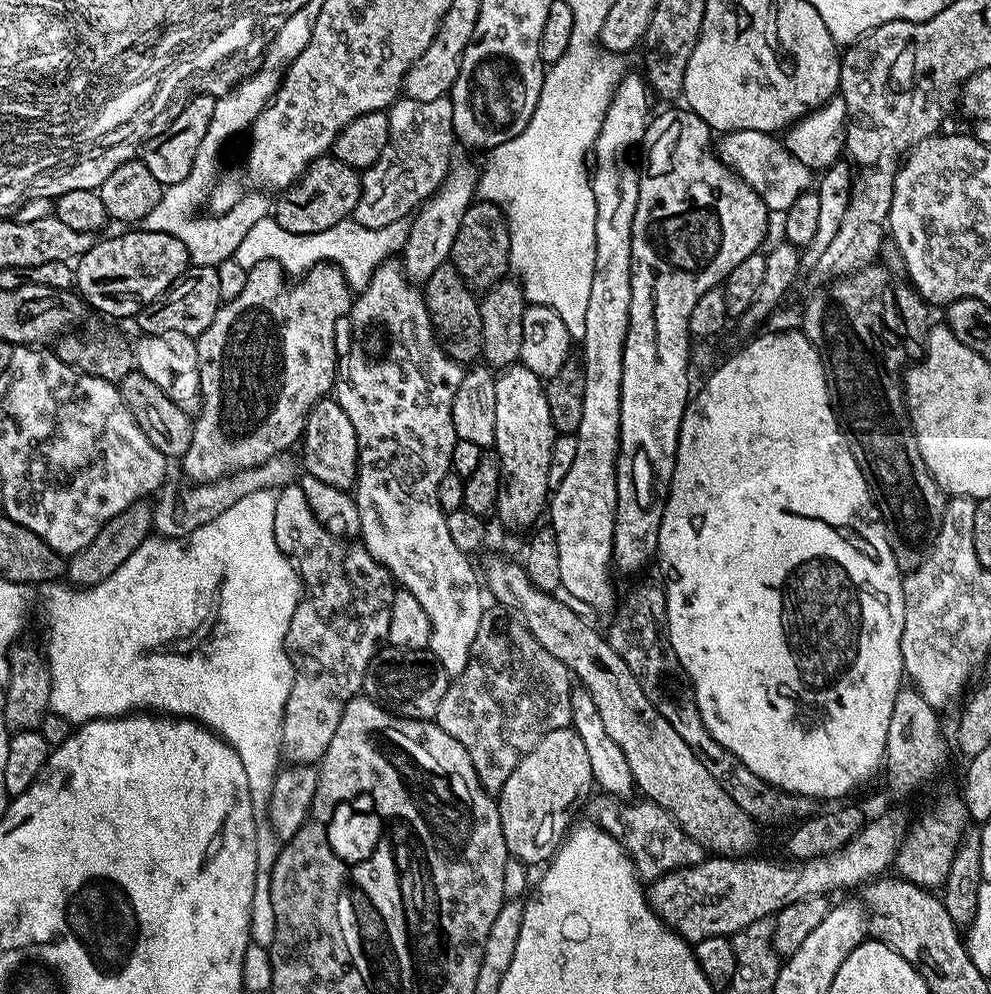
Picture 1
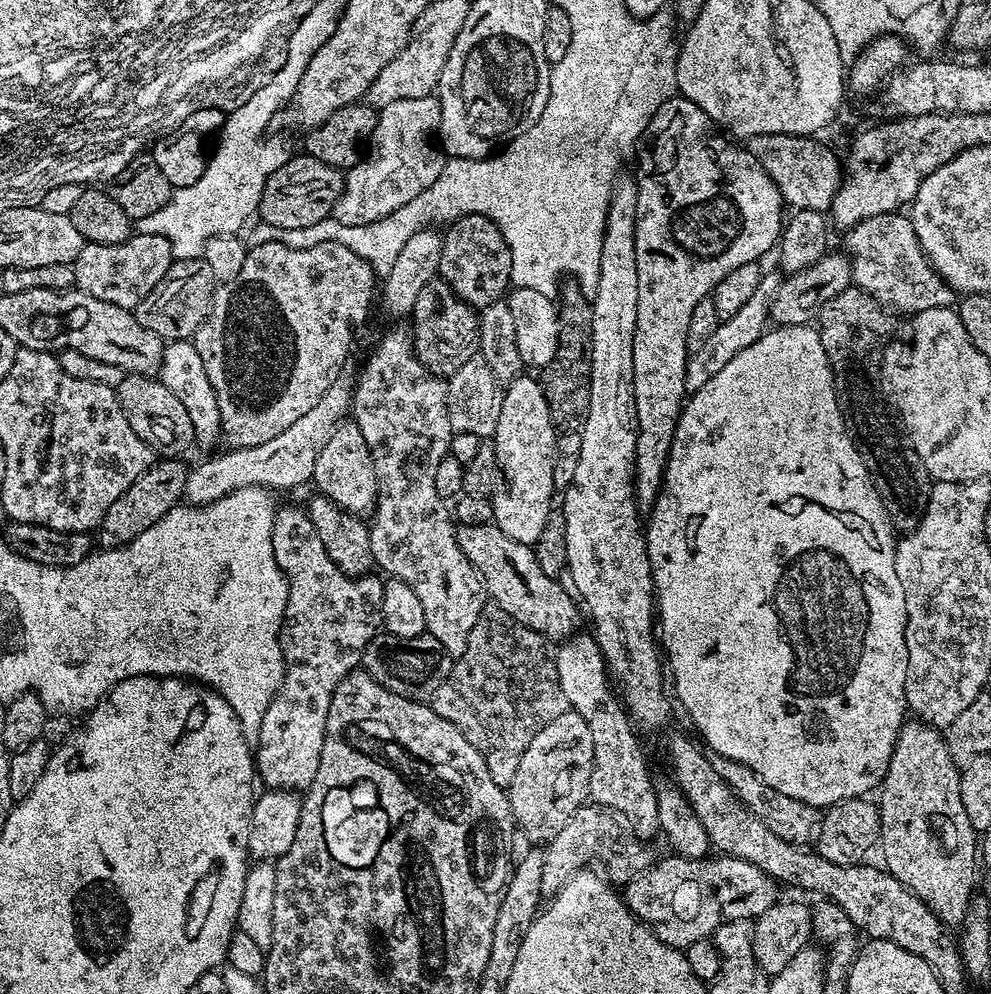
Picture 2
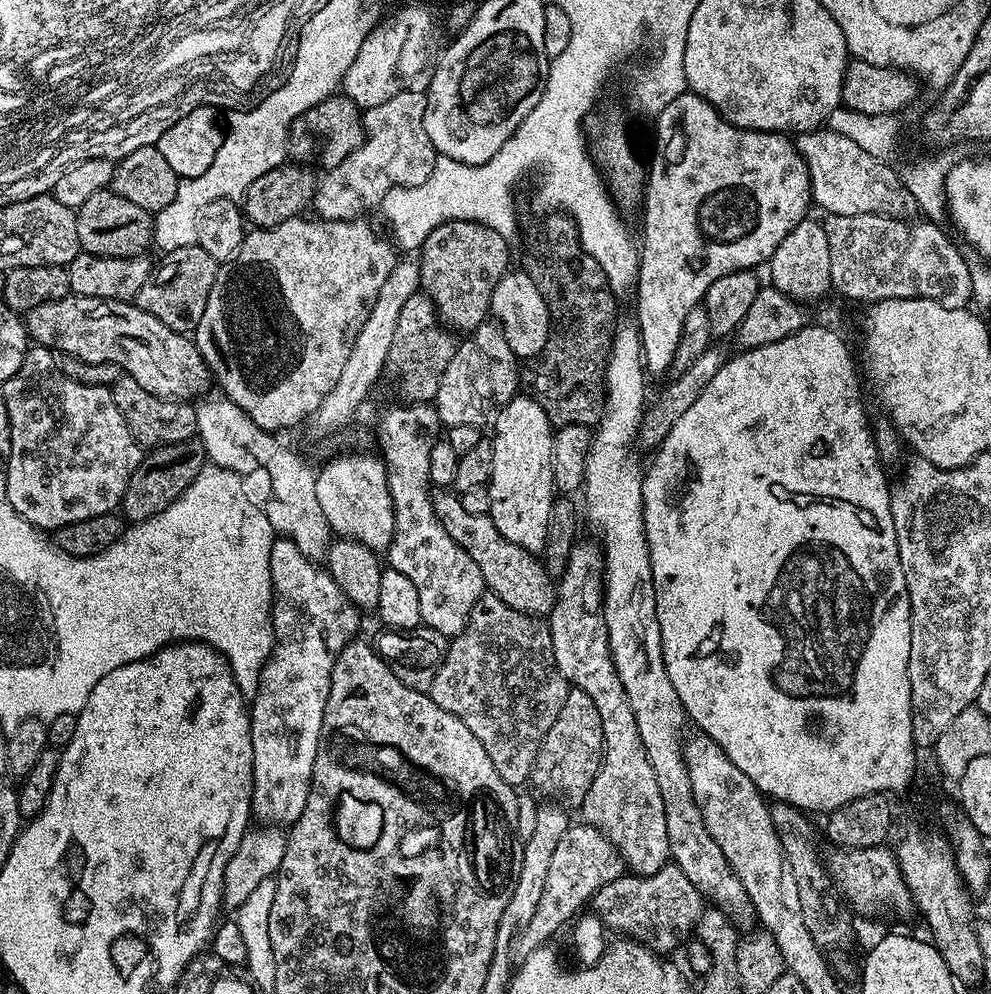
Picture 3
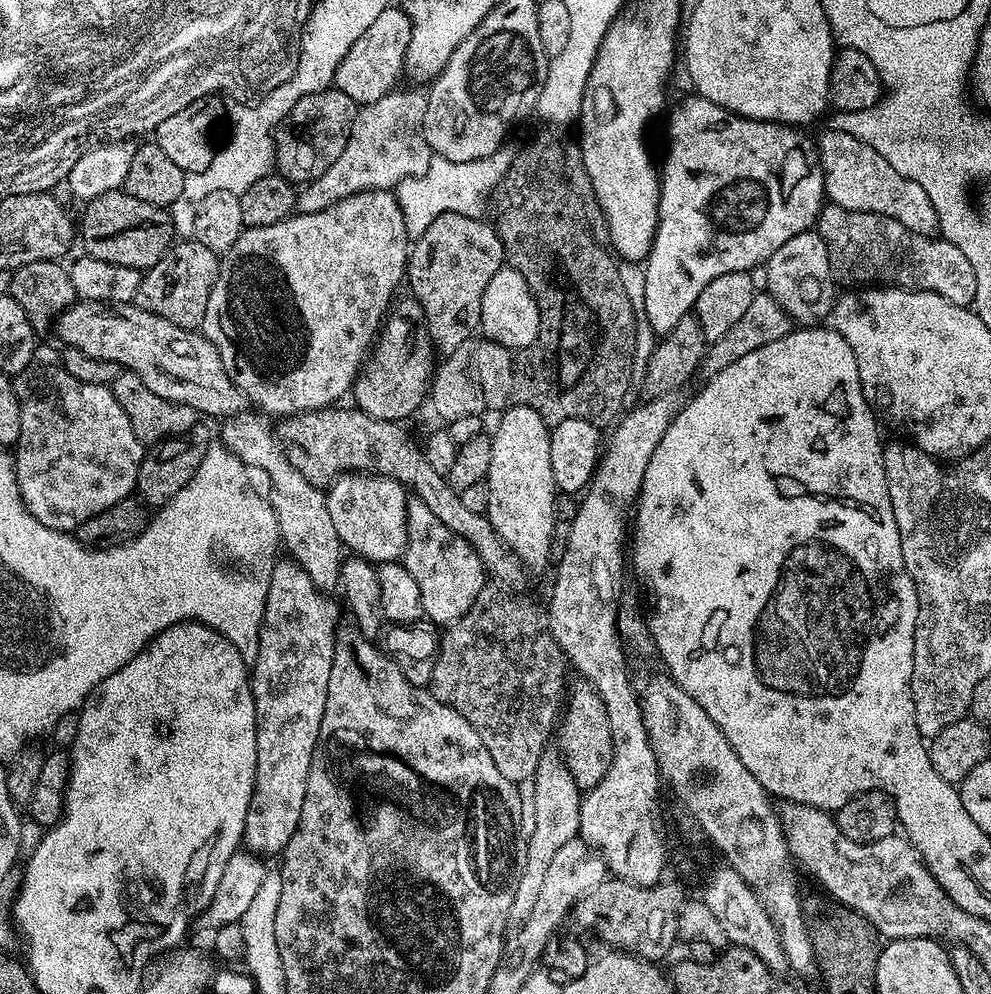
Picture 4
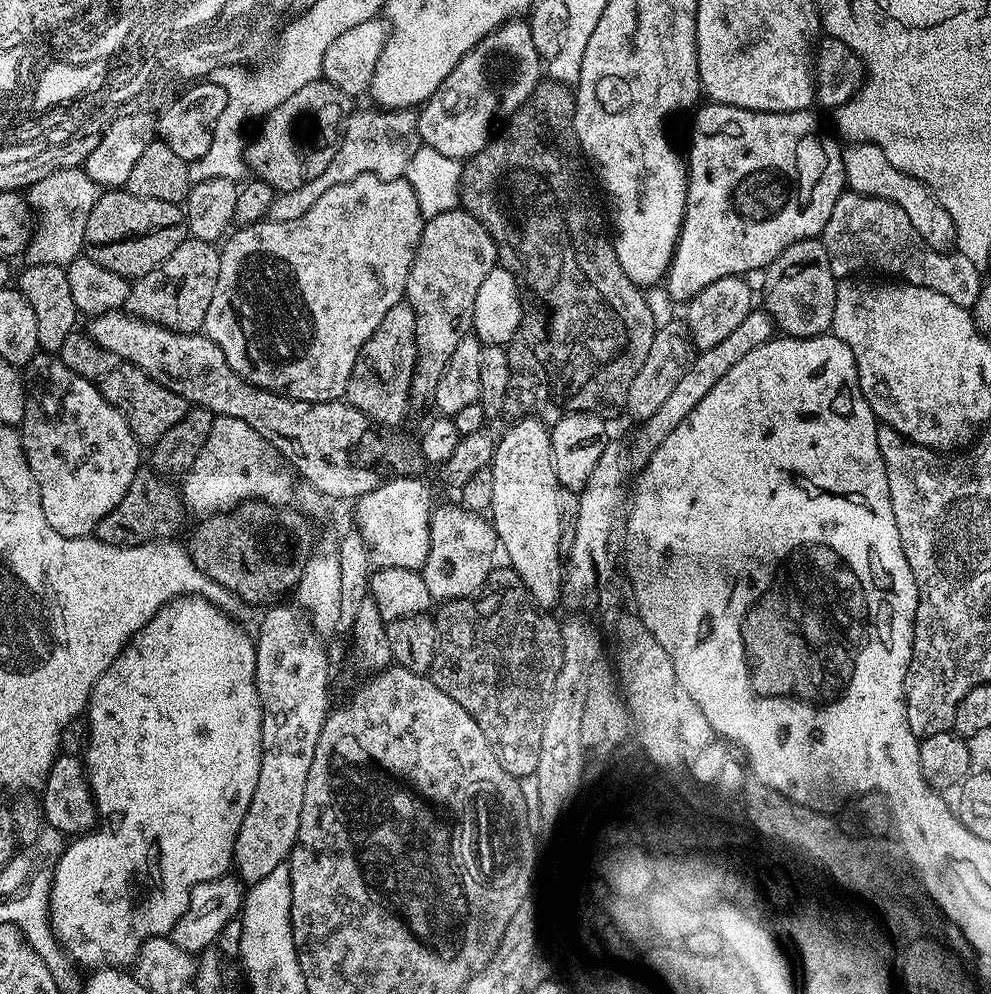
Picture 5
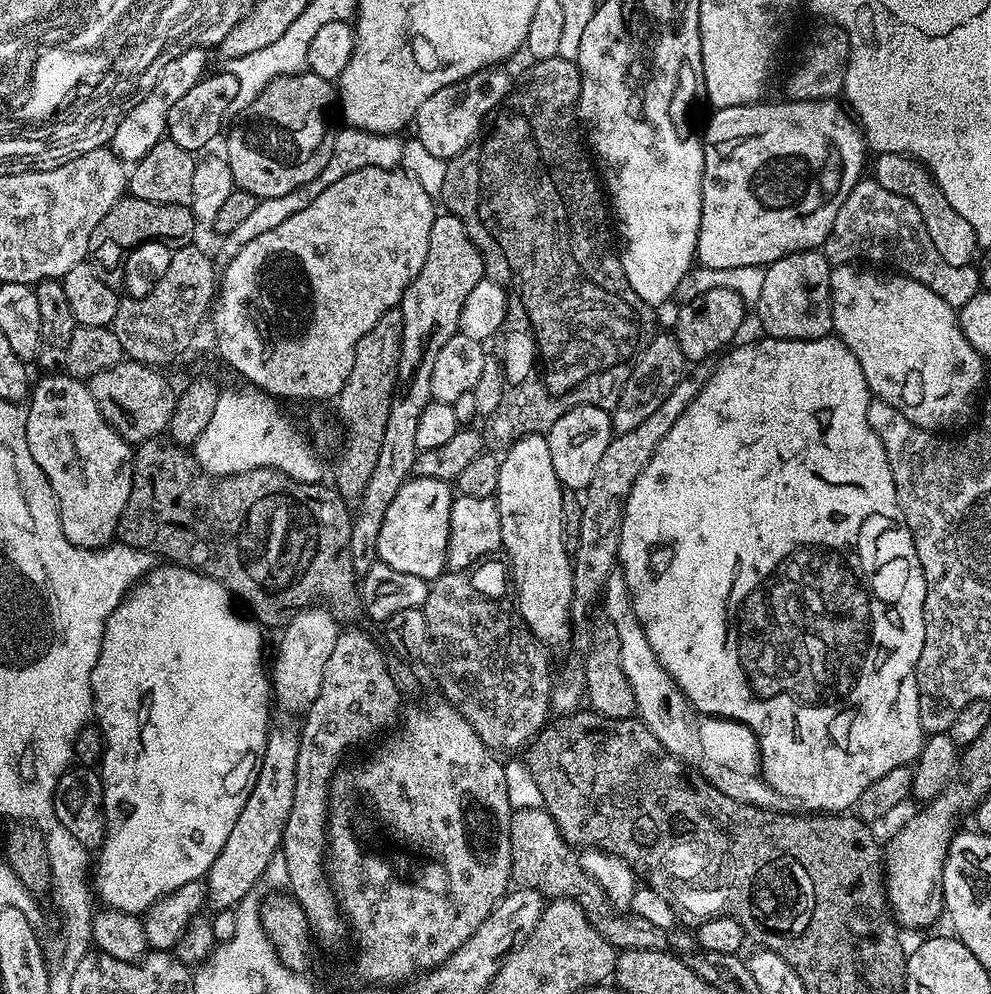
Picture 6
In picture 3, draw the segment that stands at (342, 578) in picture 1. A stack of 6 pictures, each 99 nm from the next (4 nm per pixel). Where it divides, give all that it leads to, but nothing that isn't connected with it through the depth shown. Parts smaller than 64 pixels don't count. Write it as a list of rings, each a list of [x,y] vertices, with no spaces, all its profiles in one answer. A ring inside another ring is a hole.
[[[276,538],[269,543],[268,546],[268,571],[270,572],[270,585],[272,588],[272,594],[270,597],[272,603],[272,653],[269,654],[267,662],[264,663],[264,669],[260,675],[260,681],[256,687],[255,696],[250,700],[250,715],[252,717],[252,816],[255,817],[261,825],[264,826],[291,826],[296,823],[296,819],[302,814],[302,810],[306,810],[306,798],[310,794],[310,786],[312,785],[312,775],[314,774],[314,758],[318,754],[318,742],[320,741],[320,731],[322,730],[322,718],[324,717],[324,711],[326,710],[326,698],[330,698],[330,678],[332,677],[332,671],[334,670],[334,662],[338,658],[338,654],[341,650],[351,642],[357,635],[356,632],[360,628],[360,616],[362,616],[361,609],[354,606],[354,602],[350,602],[350,598],[346,598],[346,594],[342,594],[342,590],[338,590],[338,582],[334,582],[334,578],[328,573],[327,567],[321,566],[317,561],[306,558],[306,554],[302,554],[302,550],[294,544],[294,542],[287,538]]]

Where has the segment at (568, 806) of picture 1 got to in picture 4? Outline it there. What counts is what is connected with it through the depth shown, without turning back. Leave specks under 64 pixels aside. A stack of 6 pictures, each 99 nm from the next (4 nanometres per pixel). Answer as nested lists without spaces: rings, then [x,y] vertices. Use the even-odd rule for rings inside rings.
[[[584,687],[581,692],[574,693],[569,700],[567,697],[566,710],[568,706],[568,713],[564,716],[564,726],[560,730],[560,741],[558,741],[558,747],[564,759],[568,761],[568,769],[574,774],[576,784],[581,790],[598,786],[598,782],[602,782],[606,770],[610,770],[610,762],[612,761],[610,718],[606,716],[606,706],[596,691],[591,687]]]

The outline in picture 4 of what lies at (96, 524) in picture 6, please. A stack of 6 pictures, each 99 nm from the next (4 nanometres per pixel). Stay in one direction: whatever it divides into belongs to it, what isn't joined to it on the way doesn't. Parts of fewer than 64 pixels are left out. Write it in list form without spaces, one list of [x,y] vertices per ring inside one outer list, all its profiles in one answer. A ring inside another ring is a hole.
[[[41,343],[34,350],[34,358],[14,378],[16,397],[20,399],[22,426],[14,445],[18,490],[24,505],[42,522],[59,532],[75,533],[87,520],[110,510],[118,502],[129,499],[136,492],[136,479],[144,461],[145,445],[134,434],[126,410],[118,406],[111,387],[78,382],[64,369],[62,356],[50,345]]]

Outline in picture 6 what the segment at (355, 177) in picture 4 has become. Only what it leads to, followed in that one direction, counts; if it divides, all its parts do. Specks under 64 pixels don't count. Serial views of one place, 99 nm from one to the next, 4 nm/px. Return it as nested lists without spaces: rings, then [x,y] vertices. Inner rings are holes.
[[[347,126],[341,127],[341,129],[337,136],[335,133],[331,137],[332,153],[326,166],[315,178],[298,186],[298,190],[290,190],[290,194],[278,194],[278,198],[258,200],[251,215],[239,223],[233,233],[223,237],[224,245],[221,246],[220,252],[224,258],[238,254],[238,250],[242,250],[242,246],[246,246],[246,242],[250,242],[250,238],[258,238],[258,234],[262,234],[266,230],[274,230],[274,226],[286,222],[286,218],[290,218],[290,214],[298,214],[298,210],[310,206],[310,202],[314,202],[314,198],[318,198],[318,194],[322,194],[322,190],[326,190],[326,186],[334,186],[334,182],[338,182],[338,178],[346,178],[346,174],[354,174],[354,170],[363,168],[396,168],[399,165],[404,149],[404,140],[399,135],[387,136]]]

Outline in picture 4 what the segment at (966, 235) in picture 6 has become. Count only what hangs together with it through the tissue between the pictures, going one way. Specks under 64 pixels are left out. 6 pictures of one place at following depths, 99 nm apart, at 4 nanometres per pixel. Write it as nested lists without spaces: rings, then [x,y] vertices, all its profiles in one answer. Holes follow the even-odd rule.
[[[825,130],[818,136],[820,160],[824,169],[824,191],[833,204],[849,208],[852,212],[873,212],[894,218],[914,230],[914,234],[935,237],[940,232],[940,219],[930,202],[930,194],[910,178],[902,178],[874,146],[866,146],[854,134]]]

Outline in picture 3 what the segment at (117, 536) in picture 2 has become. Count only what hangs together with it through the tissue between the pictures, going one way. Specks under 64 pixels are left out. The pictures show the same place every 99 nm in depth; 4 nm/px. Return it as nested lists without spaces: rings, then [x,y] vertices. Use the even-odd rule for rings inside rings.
[[[199,438],[163,444],[160,448],[151,449],[141,459],[138,470],[134,470],[134,478],[130,478],[130,486],[126,486],[126,494],[122,501],[122,515],[125,521],[141,524],[143,520],[154,518],[154,514],[162,514],[170,502],[174,502],[188,489],[190,482],[205,471],[207,452]]]

